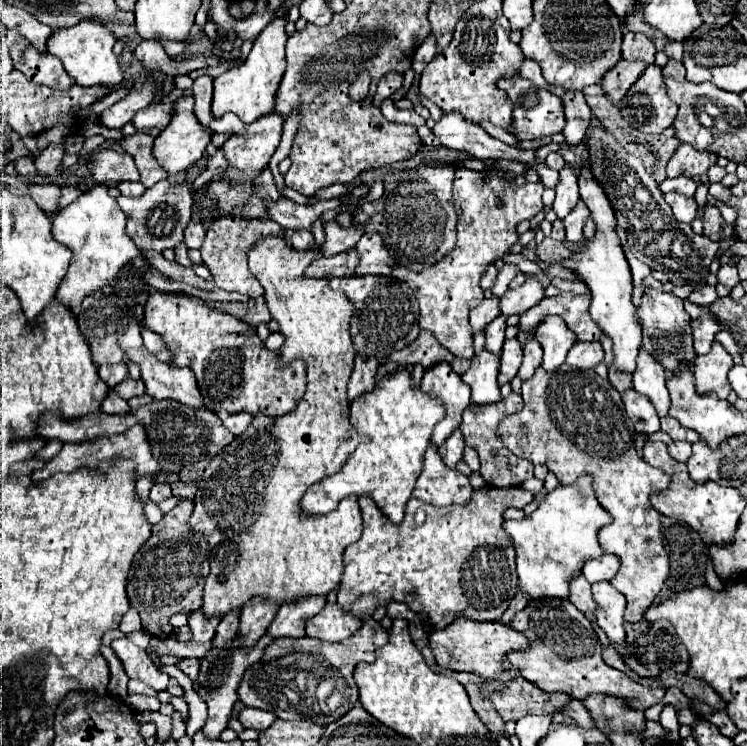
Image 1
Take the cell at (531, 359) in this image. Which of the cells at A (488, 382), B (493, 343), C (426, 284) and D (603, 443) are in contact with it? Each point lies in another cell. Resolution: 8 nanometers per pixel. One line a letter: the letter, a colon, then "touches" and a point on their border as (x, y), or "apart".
A: apart
B: apart
C: apart
D: touches (533, 375)

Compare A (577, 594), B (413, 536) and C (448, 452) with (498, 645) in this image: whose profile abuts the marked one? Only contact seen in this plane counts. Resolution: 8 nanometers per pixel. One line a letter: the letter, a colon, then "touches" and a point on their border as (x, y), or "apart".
A: apart
B: touches (464, 617)
C: apart

